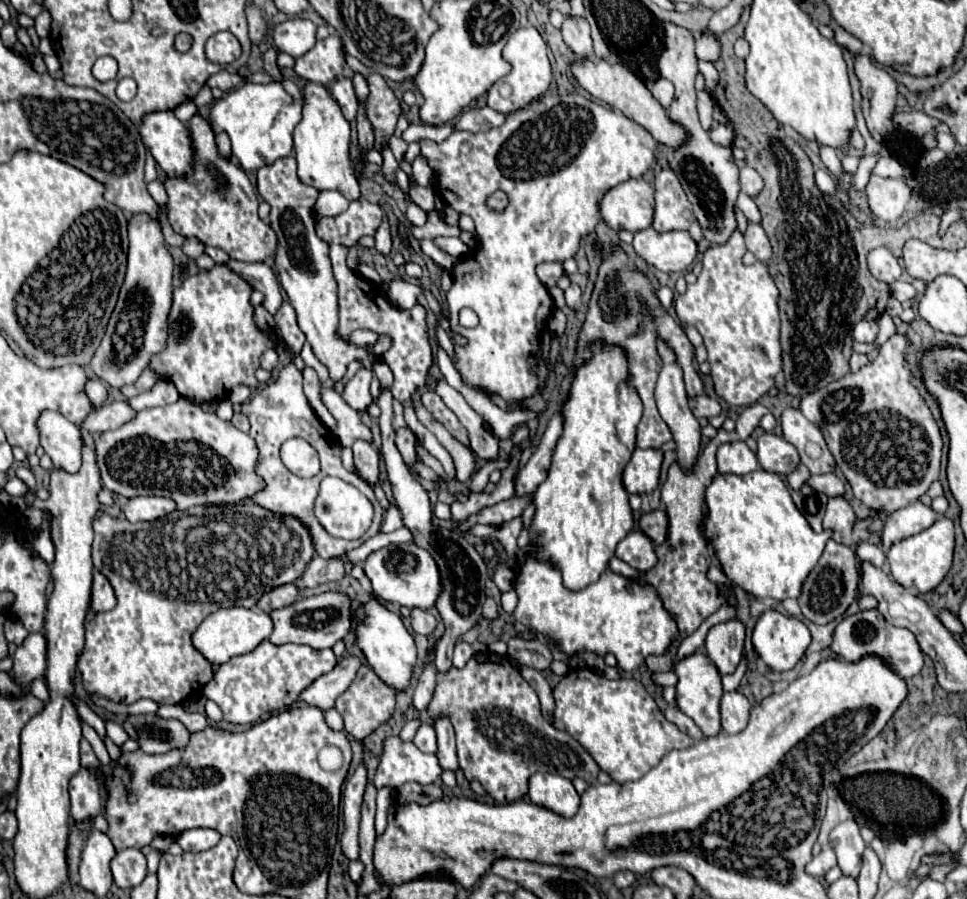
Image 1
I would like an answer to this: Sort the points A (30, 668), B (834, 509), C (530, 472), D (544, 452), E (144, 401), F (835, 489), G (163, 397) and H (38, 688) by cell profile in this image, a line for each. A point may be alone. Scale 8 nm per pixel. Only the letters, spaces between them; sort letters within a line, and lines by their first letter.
A
B
C D
E G
F
H

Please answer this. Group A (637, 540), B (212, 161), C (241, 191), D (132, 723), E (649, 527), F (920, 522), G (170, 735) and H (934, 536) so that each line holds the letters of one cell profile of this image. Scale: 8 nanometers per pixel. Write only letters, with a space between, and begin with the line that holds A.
A
B C
D G
E
F
H

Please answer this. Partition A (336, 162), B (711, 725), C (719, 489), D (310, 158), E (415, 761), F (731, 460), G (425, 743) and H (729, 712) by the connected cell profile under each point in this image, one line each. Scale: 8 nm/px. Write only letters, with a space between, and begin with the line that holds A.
A D
B
C
E
F
G
H

